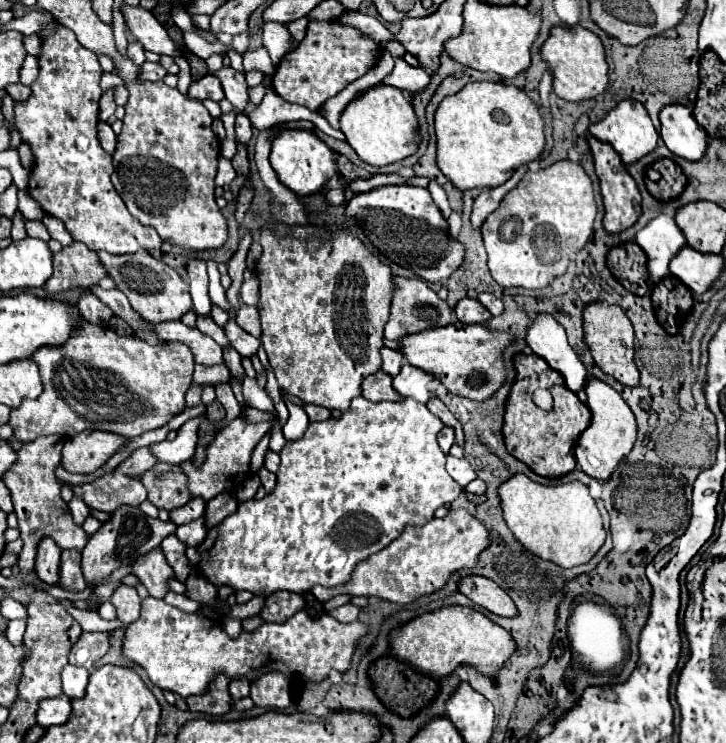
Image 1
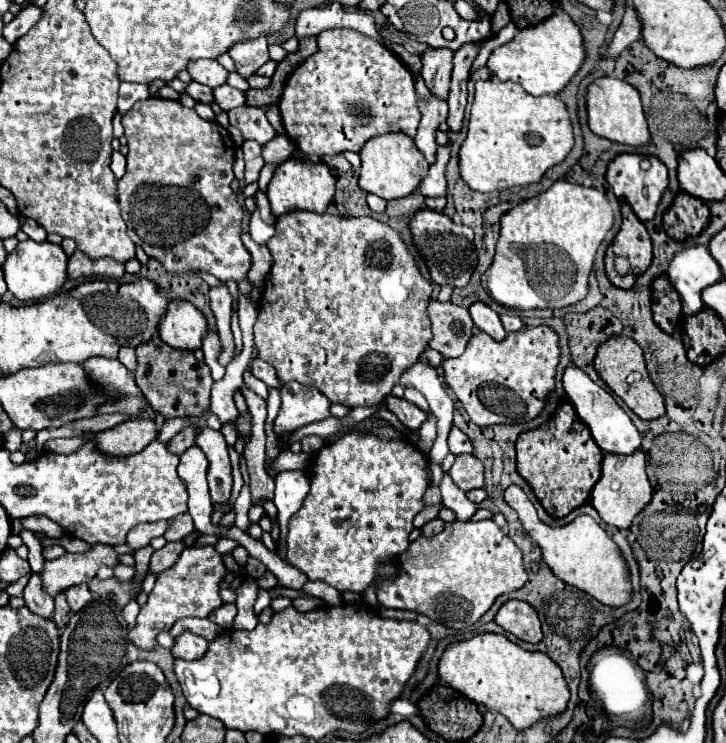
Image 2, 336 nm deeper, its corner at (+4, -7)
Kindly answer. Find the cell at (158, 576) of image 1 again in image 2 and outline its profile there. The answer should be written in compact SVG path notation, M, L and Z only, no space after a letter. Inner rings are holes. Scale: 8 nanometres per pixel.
M185 632L177 638L177 644L173 646L173 658L181 660L199 660L201 654L207 652L207 640L201 636L195 636L191 632Z

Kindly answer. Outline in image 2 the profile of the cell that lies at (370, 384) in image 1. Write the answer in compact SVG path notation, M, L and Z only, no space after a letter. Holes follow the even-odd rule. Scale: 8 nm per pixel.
M389 396L385 400L385 406L387 406L387 410L391 410L411 430L419 430L421 424L427 420L427 412L423 412L421 408L417 408L415 404L411 404L411 402L403 400L403 398Z

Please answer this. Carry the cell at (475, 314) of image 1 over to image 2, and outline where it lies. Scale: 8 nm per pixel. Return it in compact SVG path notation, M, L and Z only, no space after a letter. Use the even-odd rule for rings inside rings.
M475 302L475 304L469 308L469 312L471 312L471 318L473 318L475 326L477 326L479 330L487 332L491 338L503 340L503 338L507 336L505 328L503 328L503 324L501 324L501 320L499 320L499 314L493 312L487 304Z

